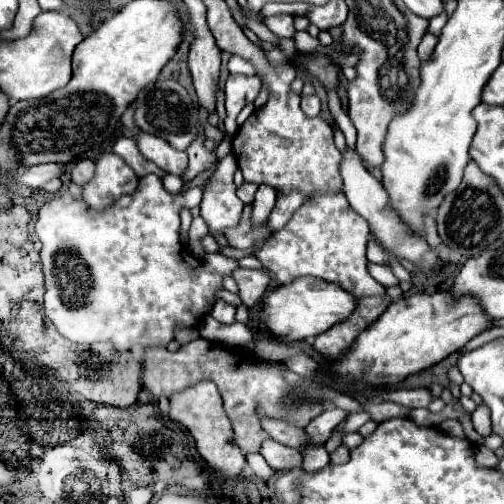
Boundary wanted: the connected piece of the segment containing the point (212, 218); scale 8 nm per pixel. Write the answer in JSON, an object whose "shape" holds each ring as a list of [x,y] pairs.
{"shape":[[[233,153],[219,161],[219,167],[203,187],[203,201],[201,201],[201,217],[207,221],[209,231],[223,231],[227,227],[235,227],[241,219],[243,203],[235,195],[233,173],[237,169],[237,161]]]}

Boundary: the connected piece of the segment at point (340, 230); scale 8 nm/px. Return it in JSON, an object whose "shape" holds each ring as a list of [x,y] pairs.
{"shape":[[[323,195],[323,199],[309,199],[295,211],[287,227],[275,231],[263,249],[255,253],[269,273],[287,271],[291,277],[313,275],[325,281],[343,285],[355,297],[385,295],[385,287],[379,285],[367,271],[367,239],[369,227],[361,215],[355,215],[345,195]]]}

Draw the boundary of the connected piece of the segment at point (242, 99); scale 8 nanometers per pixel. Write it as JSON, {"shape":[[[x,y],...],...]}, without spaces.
{"shape":[[[229,75],[225,83],[225,109],[227,117],[224,126],[228,134],[234,135],[237,132],[236,123],[239,111],[257,99],[261,91],[261,79],[257,75],[245,77],[245,75]]]}

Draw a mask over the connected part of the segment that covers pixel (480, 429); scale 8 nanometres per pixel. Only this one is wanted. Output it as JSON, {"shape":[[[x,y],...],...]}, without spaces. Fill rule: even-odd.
{"shape":[[[479,405],[477,411],[475,411],[471,417],[473,417],[475,431],[477,431],[481,437],[491,435],[491,417],[489,417],[489,409],[487,409],[485,405]]]}

